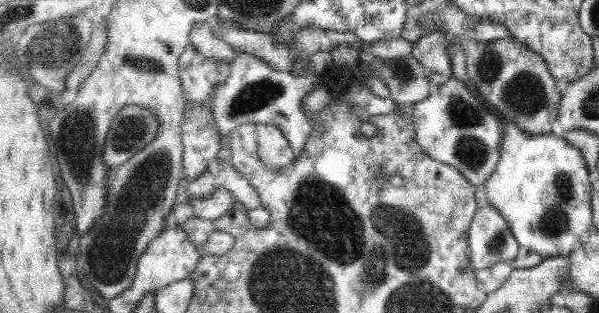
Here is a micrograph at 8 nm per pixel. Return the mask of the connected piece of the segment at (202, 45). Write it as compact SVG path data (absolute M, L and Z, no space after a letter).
M204 21L194 24L189 34L189 44L193 44L204 58L216 58L229 63L235 57L235 48L215 36L209 26L210 22Z

